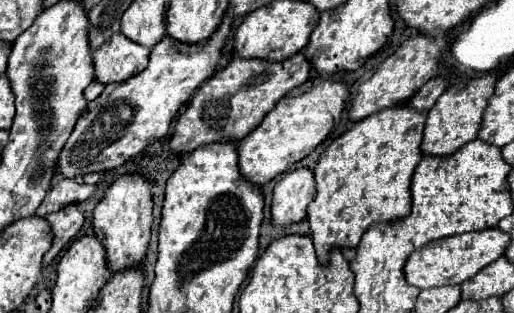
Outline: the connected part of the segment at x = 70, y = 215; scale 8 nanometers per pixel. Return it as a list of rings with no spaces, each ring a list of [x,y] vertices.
[[[72,204],[72,206],[66,206],[66,208],[54,212],[54,214],[48,214],[46,220],[52,224],[52,232],[54,232],[52,248],[44,254],[44,264],[50,264],[58,256],[58,252],[68,244],[68,240],[72,240],[78,234],[78,230],[84,224],[84,216]]]

